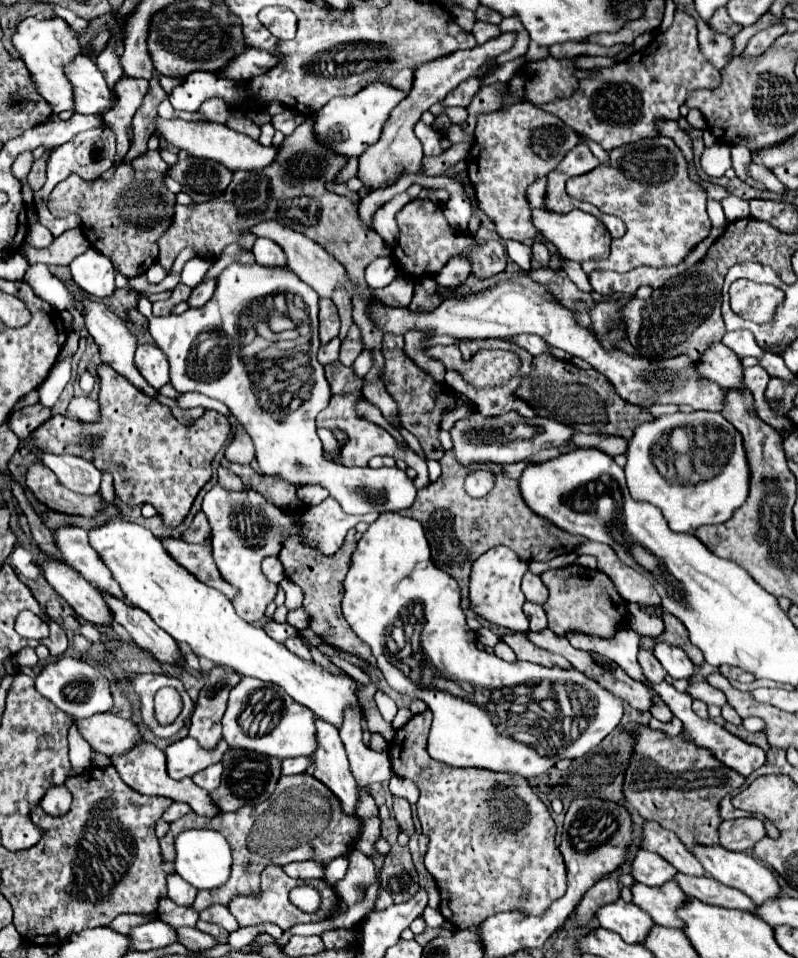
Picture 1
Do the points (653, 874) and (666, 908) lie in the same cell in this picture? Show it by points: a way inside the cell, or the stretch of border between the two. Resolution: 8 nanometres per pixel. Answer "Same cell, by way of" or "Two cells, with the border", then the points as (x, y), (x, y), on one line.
Two cells, with the border (635, 881), (641, 882), (642, 884), (647, 884), (651, 887), (658, 887), (662, 884), (665, 884), (666, 882), (673, 881)

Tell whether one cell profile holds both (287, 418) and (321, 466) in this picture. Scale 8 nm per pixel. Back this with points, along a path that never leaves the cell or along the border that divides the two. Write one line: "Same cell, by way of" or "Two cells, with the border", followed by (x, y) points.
Same cell, by way of (300, 443)

